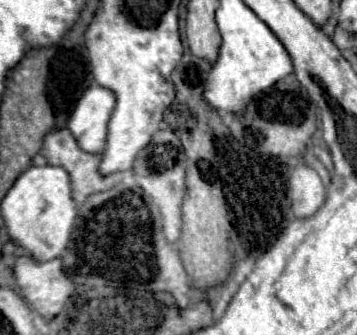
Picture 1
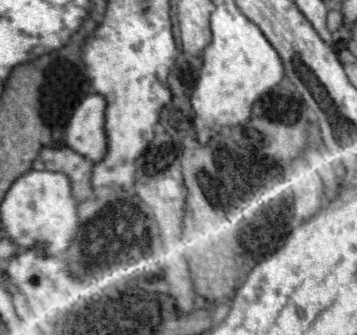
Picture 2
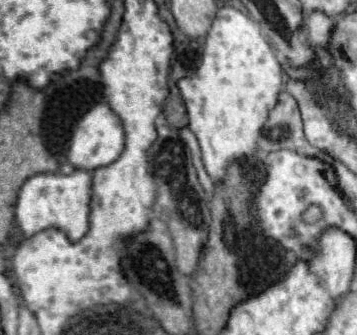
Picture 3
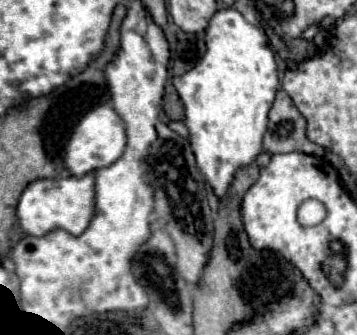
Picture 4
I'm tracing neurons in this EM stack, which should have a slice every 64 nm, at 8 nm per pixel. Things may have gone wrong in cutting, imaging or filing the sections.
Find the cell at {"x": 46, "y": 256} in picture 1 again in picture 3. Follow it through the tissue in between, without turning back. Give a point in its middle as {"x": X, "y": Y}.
{"x": 47, "y": 201}

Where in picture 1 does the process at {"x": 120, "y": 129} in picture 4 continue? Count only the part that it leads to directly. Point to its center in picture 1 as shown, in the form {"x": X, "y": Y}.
{"x": 88, "y": 123}

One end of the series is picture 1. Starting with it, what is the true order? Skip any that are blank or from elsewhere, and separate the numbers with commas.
1, 2, 3, 4

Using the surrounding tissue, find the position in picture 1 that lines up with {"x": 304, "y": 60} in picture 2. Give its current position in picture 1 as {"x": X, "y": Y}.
{"x": 309, "y": 57}

